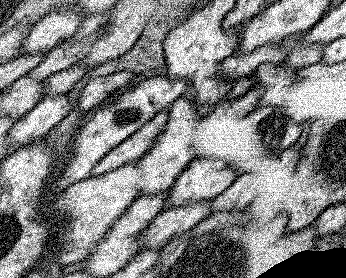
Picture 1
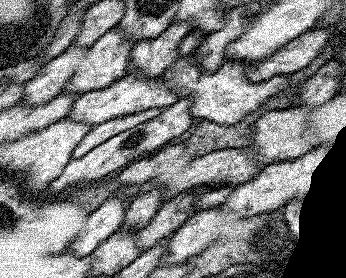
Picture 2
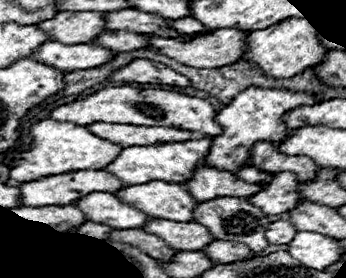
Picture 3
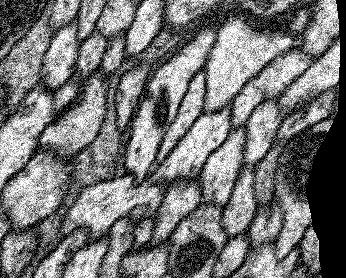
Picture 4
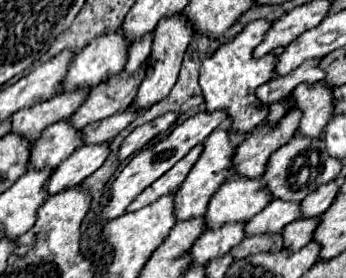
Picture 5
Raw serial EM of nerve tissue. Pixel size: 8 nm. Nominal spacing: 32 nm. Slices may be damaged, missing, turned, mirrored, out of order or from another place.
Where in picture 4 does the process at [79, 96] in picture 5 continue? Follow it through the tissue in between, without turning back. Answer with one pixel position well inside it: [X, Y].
[93, 1]

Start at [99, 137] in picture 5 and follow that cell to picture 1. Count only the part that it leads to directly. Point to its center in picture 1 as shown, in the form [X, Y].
[62, 83]

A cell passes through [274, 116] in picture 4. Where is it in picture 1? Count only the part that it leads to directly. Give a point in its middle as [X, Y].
[171, 222]

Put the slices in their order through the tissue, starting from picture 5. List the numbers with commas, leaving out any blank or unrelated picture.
5, 1, 2, 3, 4

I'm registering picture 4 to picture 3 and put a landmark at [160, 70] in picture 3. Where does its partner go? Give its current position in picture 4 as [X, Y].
[122, 100]

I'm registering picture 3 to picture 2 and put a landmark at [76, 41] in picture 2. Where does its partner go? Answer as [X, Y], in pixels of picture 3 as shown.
[156, 231]

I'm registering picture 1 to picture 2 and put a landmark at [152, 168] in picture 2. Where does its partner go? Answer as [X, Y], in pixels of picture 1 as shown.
[96, 87]

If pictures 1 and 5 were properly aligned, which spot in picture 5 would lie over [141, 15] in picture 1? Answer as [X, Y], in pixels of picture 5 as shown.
[176, 47]

